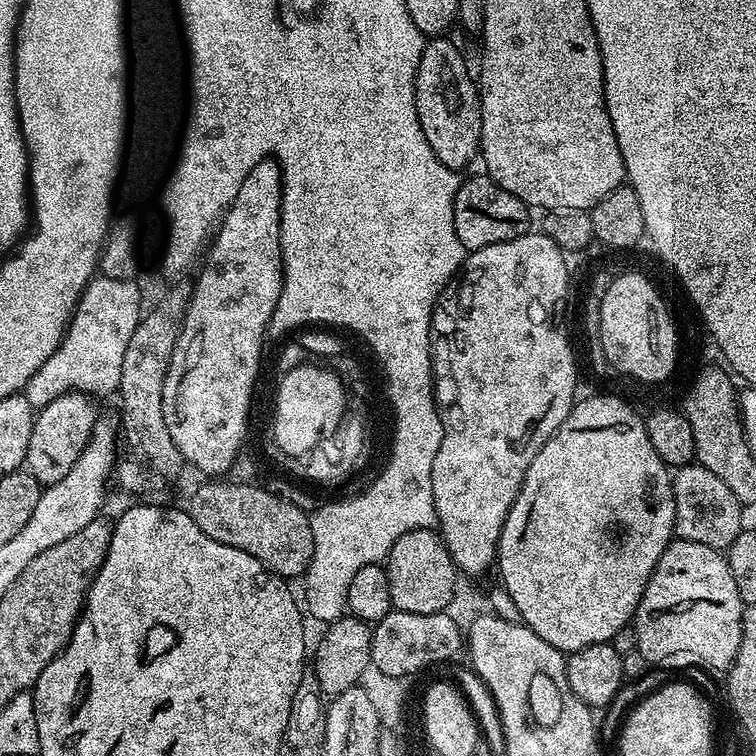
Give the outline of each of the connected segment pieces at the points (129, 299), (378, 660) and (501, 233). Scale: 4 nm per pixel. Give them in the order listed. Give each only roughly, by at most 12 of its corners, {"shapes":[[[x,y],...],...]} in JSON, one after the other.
{"shapes":[[[136,280],[85,286],[62,342],[26,382],[33,409],[115,393],[142,315]],[[388,612],[373,627],[371,658],[400,678],[464,644],[448,612]],[[487,174],[461,179],[454,230],[469,253],[529,231],[530,209]]]}

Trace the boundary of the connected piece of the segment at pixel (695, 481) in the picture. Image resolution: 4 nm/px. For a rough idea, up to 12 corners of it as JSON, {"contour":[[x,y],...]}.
{"contour":[[693,462],[675,469],[679,539],[727,550],[740,500]]}

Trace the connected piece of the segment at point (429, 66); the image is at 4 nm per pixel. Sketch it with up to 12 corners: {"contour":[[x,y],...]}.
{"contour":[[454,41],[425,43],[416,113],[438,162],[480,151],[480,94]]}

